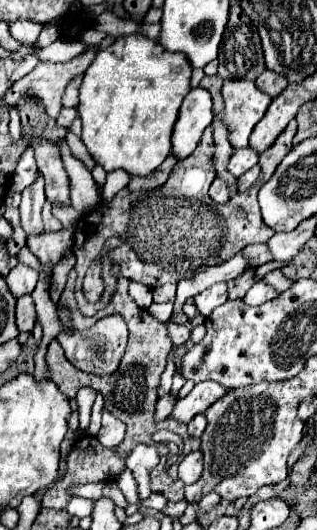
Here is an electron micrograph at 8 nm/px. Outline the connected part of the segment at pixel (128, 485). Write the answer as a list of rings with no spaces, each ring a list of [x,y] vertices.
[[[124,469],[124,471],[120,473],[120,477],[118,477],[118,487],[120,487],[120,491],[124,493],[124,497],[128,499],[128,503],[140,503],[138,493],[136,493],[136,485],[134,485],[134,477],[132,477],[132,473],[130,473],[128,469]]]

